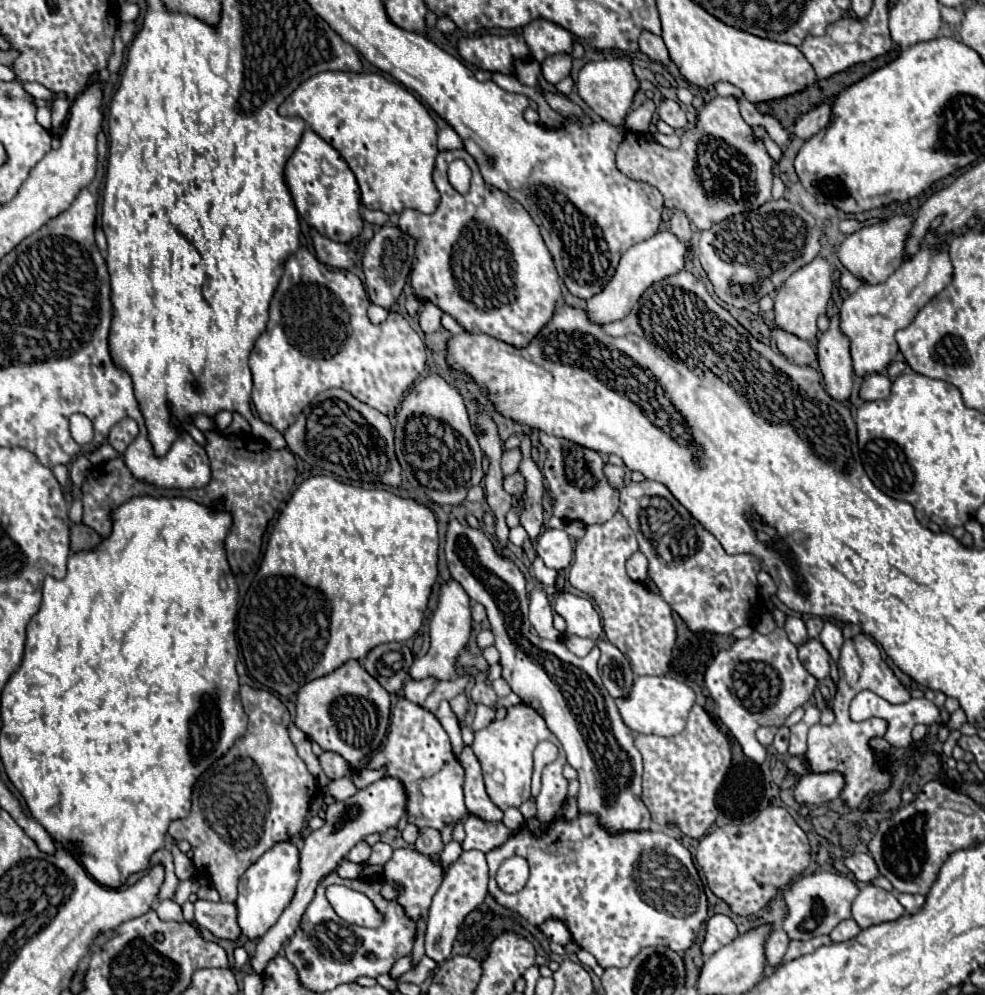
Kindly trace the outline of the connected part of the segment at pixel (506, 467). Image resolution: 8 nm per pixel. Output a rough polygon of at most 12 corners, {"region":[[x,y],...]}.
{"region":[[505,450],[501,468],[505,476],[517,472],[521,450]]}

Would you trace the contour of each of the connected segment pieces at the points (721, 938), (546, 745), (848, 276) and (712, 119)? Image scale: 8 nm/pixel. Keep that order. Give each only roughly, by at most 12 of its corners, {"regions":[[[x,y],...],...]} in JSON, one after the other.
{"regions":[[[725,914],[707,920],[701,946],[709,958],[737,938],[737,926]],[[539,742],[533,756],[531,794],[541,790],[541,770],[557,758],[553,742]],[[847,270],[841,272],[839,284],[853,294],[863,282]],[[733,96],[677,150],[627,128],[615,160],[699,230],[771,200]]]}

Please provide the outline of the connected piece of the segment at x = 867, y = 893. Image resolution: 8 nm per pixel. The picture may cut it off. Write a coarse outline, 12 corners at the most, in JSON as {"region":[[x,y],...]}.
{"region":[[863,886],[853,902],[859,928],[901,918],[891,892]]}

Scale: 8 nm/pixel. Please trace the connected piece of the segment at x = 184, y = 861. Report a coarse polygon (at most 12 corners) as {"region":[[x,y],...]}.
{"region":[[176,847],[171,848],[177,878],[189,880],[195,870],[191,860]]}

